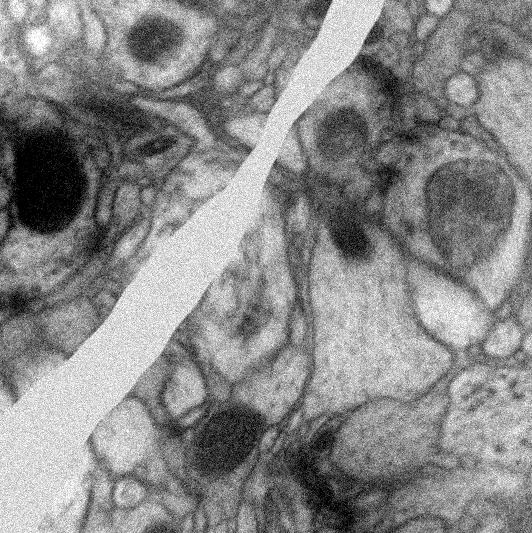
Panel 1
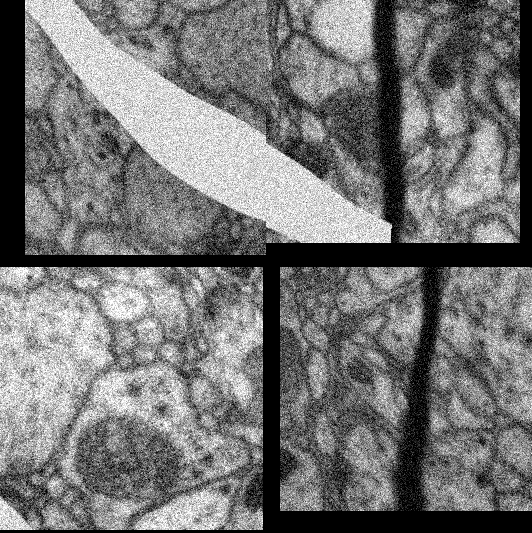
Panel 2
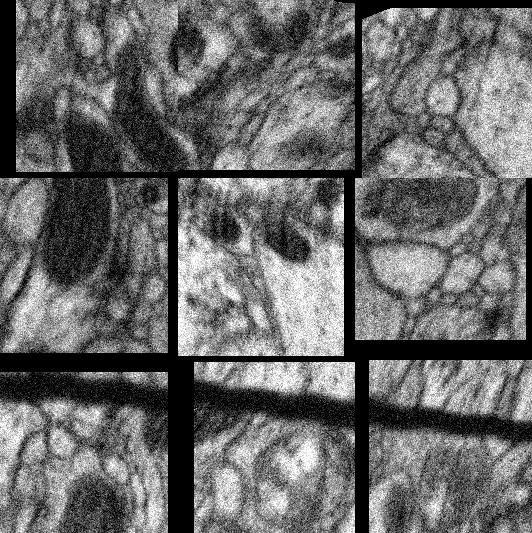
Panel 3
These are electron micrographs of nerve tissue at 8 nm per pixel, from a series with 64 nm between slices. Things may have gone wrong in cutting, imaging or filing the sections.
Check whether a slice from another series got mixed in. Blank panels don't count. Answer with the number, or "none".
none

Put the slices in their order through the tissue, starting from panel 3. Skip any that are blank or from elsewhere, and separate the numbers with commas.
3, 1, 2

